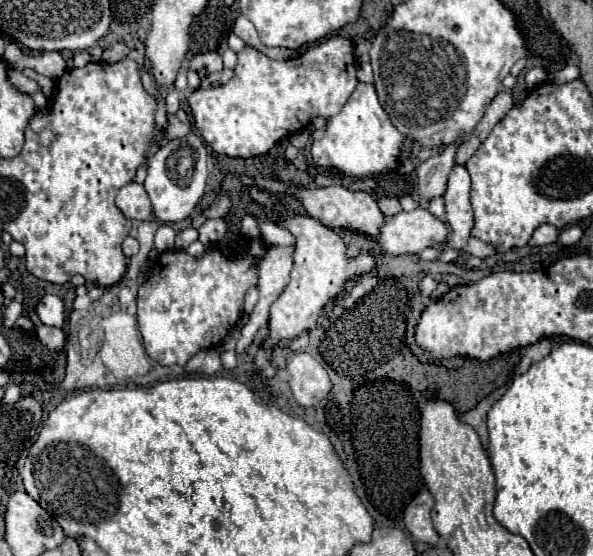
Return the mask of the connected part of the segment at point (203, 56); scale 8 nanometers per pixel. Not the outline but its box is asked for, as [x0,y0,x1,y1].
[188,51,222,71]

